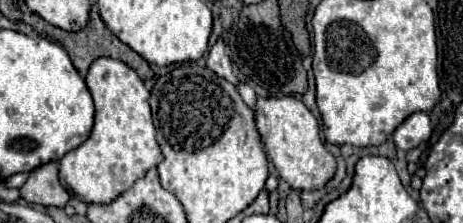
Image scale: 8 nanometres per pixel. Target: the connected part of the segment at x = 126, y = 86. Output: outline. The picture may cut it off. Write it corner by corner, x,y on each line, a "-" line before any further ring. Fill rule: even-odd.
99,57
91,63
85,83
93,95
95,103
95,125
89,135
89,139
79,145
77,149
65,153
59,159
59,177
63,177
63,183
73,195
85,203
109,203
115,199
121,191
129,189
131,183
147,173
149,167
155,167
163,157
161,149
155,141
155,127
151,119
151,109
149,109
149,91
143,85
141,77
123,61
111,59
111,57

